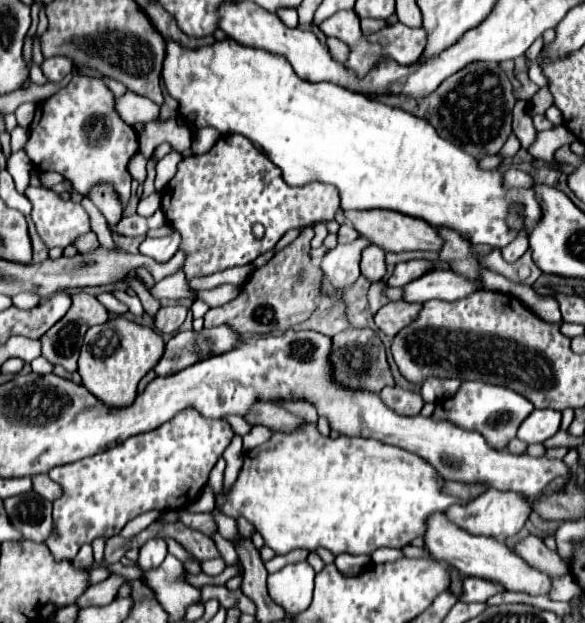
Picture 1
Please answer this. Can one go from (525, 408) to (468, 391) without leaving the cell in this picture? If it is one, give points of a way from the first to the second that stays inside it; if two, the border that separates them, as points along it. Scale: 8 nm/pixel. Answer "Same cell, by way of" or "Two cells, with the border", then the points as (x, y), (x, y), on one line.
Same cell, by way of (510, 400), (483, 403)

